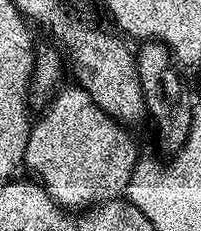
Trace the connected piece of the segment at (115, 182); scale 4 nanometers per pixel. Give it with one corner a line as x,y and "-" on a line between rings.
78,84
60,88
50,98
51,106
32,124
31,134
25,147
23,165
31,168
47,194
68,211
82,211
98,202
118,198
126,192
129,177
139,158
137,143
124,122
110,117

